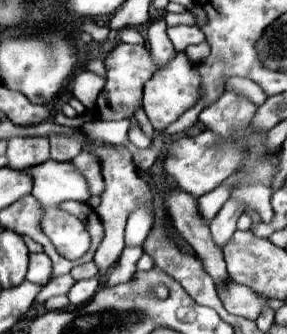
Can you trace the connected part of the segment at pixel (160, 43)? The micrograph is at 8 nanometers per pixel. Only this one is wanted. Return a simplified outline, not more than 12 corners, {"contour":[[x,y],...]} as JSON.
{"contour":[[157,18],[147,30],[151,56],[161,70],[175,58],[165,34],[165,20]]}

